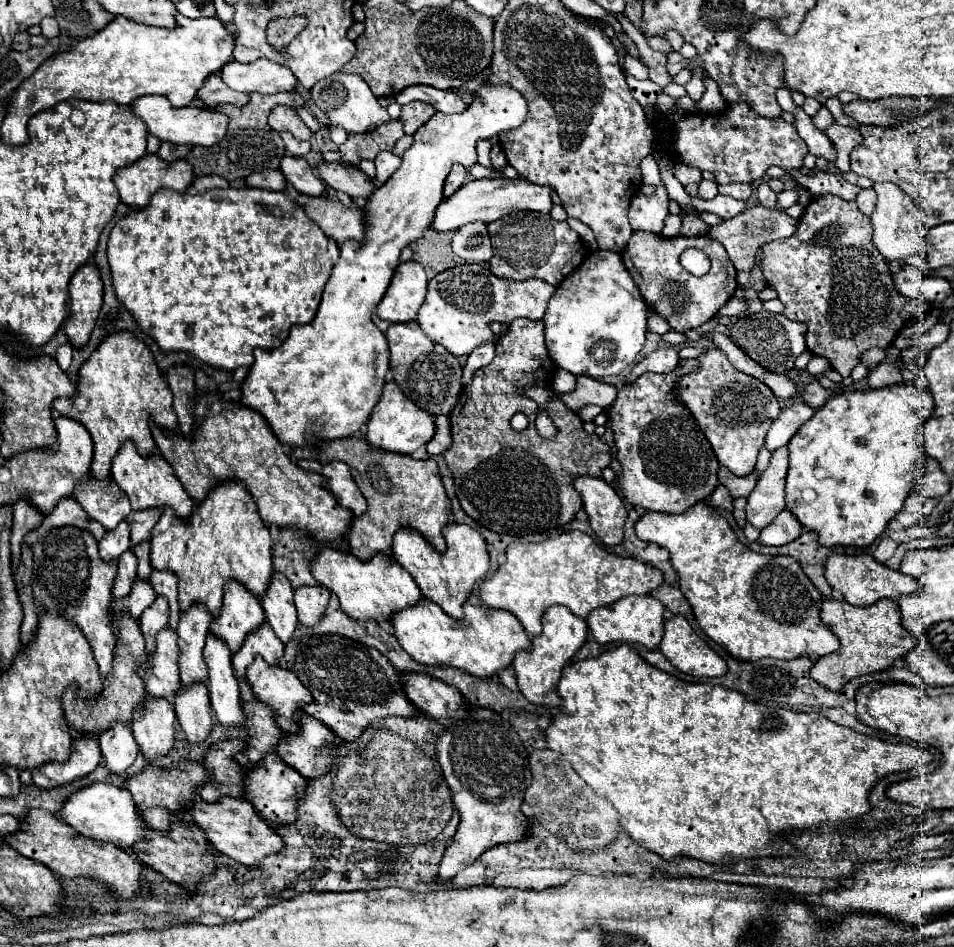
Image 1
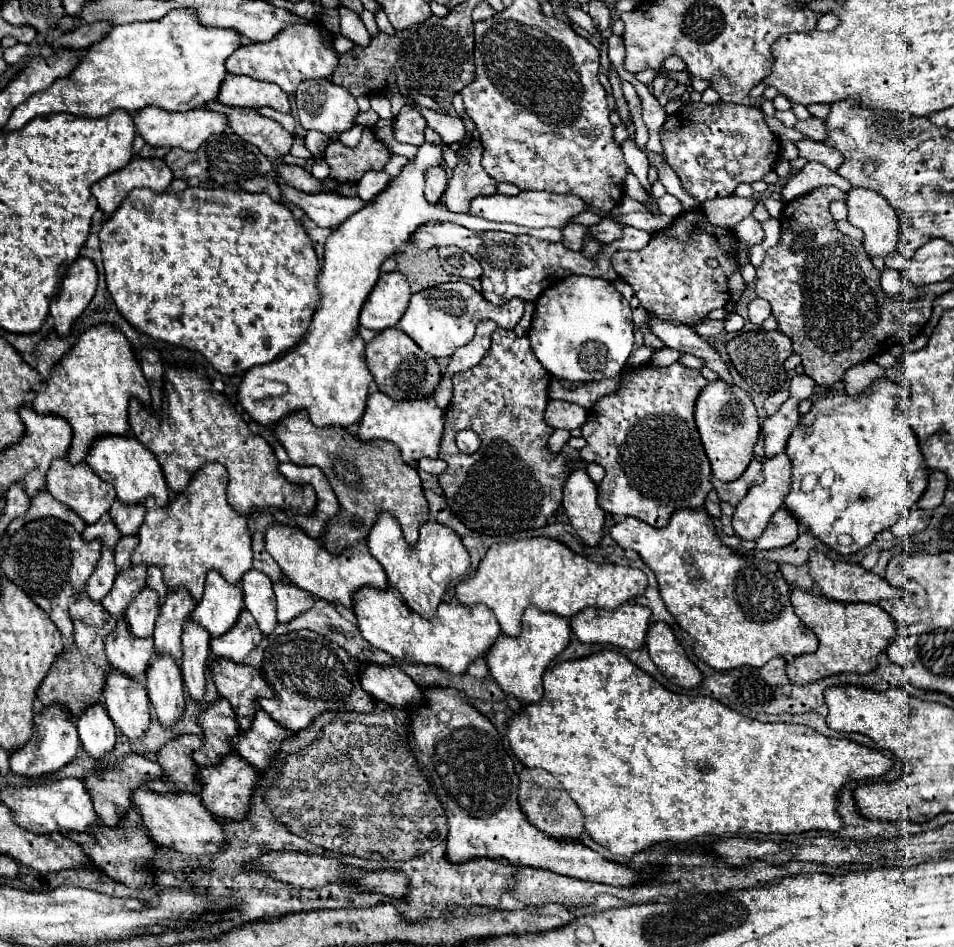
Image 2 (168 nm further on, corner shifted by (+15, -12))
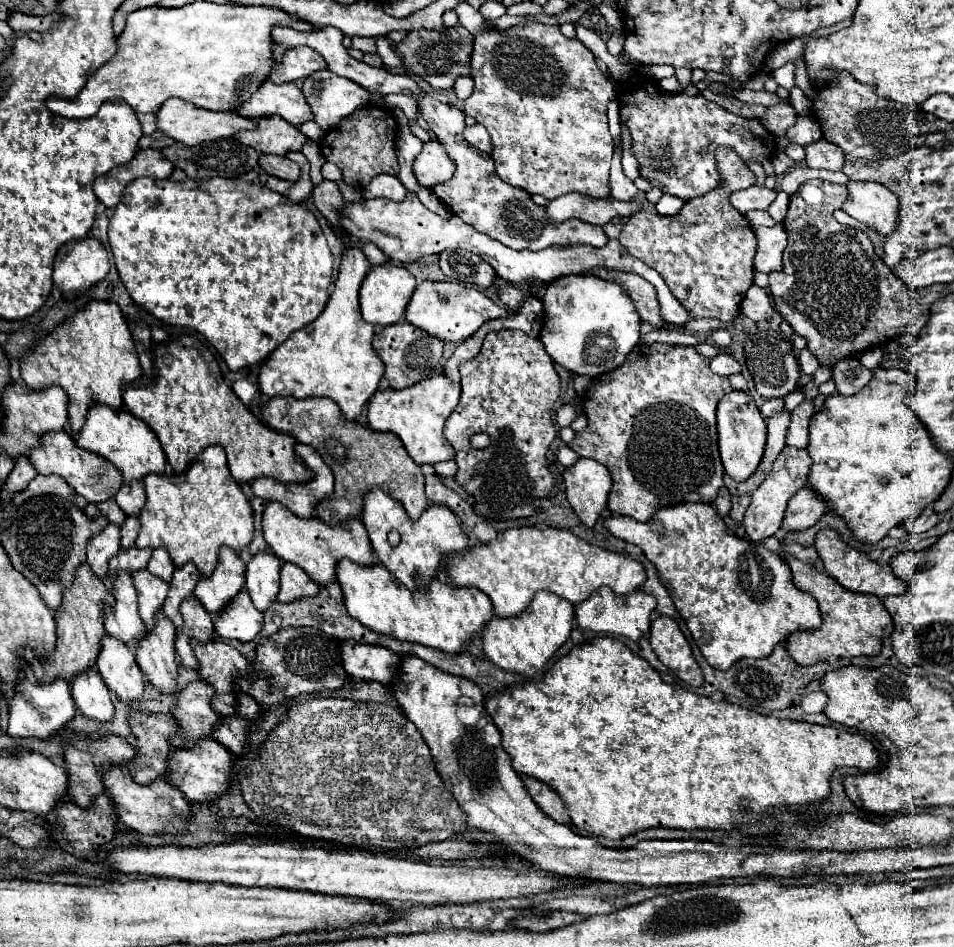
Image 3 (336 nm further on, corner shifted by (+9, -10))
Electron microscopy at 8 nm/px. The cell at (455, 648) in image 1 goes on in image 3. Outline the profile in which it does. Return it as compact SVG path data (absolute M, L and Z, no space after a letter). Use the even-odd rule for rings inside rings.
M341 560L337 566L337 580L343 590L347 612L365 628L395 640L437 648L445 654L461 652L467 642L481 634L495 616L491 600L481 590L451 588L435 580L431 582L429 590L411 592L381 564L357 566L355 562Z

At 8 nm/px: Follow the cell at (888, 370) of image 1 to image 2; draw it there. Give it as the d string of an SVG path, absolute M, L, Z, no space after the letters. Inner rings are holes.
M861 362L853 368L849 368L843 376L845 382L845 392L847 394L863 394L873 380L885 376L885 370L881 366L877 366L875 362Z

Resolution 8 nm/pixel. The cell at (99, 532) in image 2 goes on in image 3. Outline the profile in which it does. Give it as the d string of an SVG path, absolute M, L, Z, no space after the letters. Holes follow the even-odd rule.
M107 500L107 502L101 502L99 506L95 506L95 504L89 504L91 508L89 508L89 512L91 514L87 514L89 518L99 518L99 516L103 516L103 518L107 518L109 522L113 522L113 524L117 524L117 526L121 526L123 522L125 522L125 514L123 514L123 510L117 506L117 502L115 500Z

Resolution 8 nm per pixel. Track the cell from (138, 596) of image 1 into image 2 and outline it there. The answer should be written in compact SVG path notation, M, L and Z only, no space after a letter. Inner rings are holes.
M137 564L137 566L131 566L129 570L119 572L111 592L101 600L107 612L113 616L123 616L133 596L145 586L145 576L147 576L145 564Z

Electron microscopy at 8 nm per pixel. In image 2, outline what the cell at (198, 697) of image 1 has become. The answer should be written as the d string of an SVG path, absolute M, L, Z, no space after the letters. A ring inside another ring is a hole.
M153 656L153 664L149 664L149 672L145 674L147 678L147 694L149 702L153 704L155 716L163 726L173 726L185 706L185 688L183 688L183 678L181 678L181 668L171 656Z

